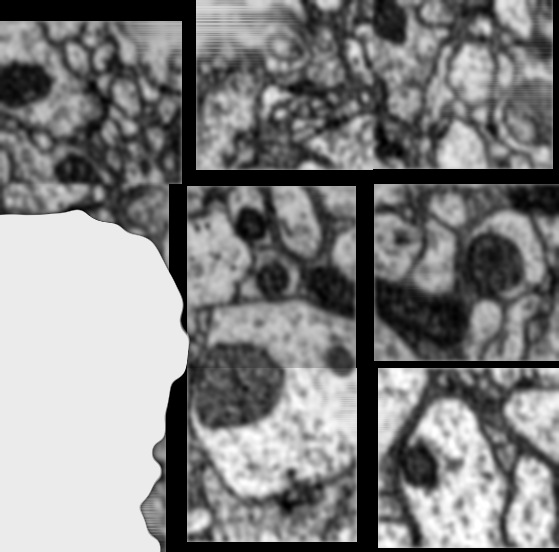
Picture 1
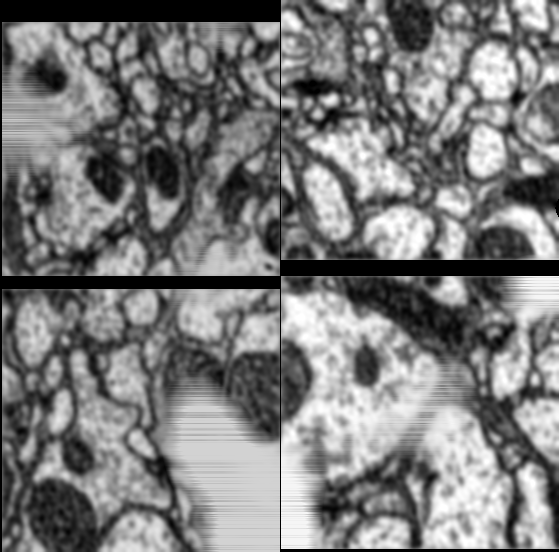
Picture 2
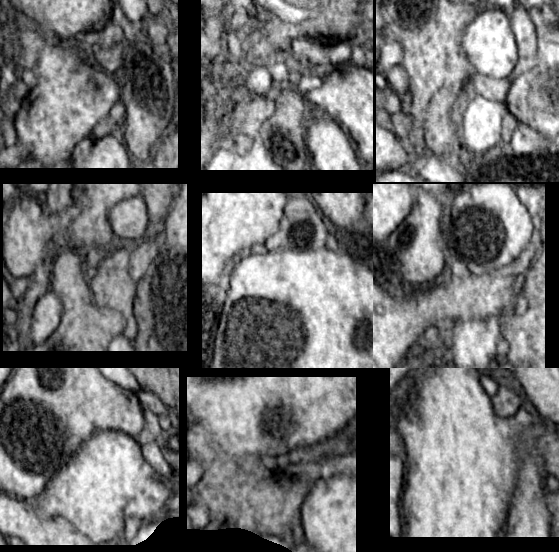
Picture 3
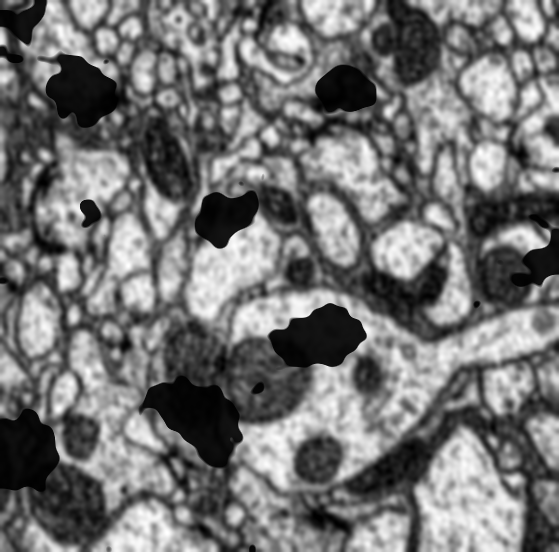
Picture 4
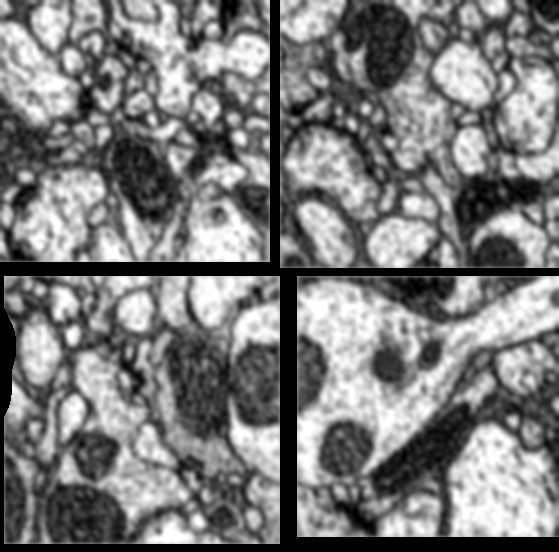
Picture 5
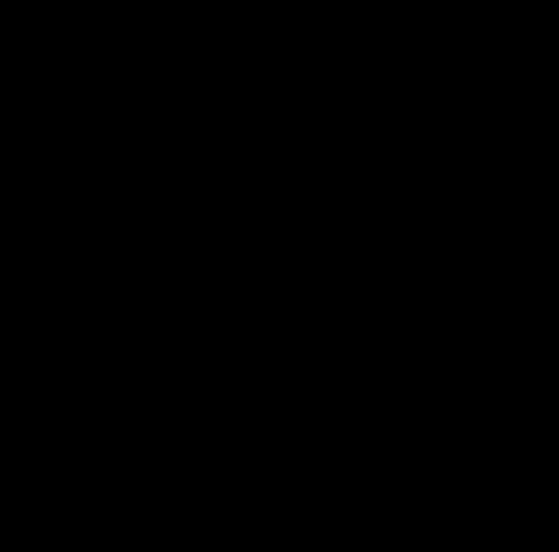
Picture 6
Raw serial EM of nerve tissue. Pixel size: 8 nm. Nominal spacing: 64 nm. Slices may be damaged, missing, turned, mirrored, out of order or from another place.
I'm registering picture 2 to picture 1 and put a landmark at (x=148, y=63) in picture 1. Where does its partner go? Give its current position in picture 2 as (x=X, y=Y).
(x=168, y=60)

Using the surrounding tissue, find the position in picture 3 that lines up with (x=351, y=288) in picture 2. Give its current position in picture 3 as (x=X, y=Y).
(x=351, y=253)

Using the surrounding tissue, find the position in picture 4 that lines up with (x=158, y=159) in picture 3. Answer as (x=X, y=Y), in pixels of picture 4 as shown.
(x=177, y=232)

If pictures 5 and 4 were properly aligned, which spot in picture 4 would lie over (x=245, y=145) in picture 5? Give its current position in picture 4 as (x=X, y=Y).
(x=274, y=144)

